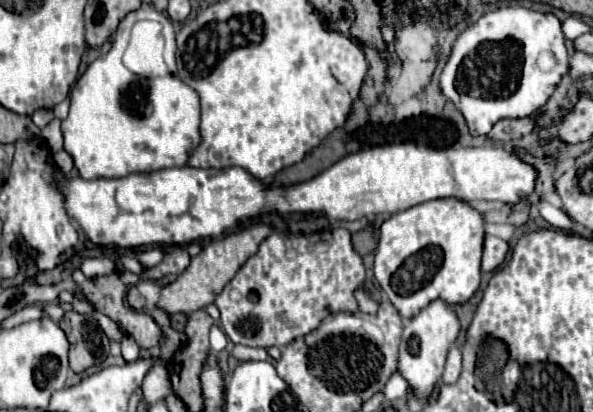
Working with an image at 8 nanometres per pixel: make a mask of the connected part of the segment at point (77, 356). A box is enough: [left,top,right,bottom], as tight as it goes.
[59,311,109,373]

